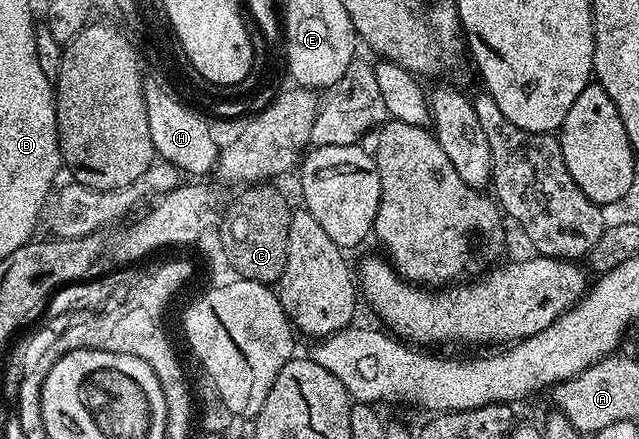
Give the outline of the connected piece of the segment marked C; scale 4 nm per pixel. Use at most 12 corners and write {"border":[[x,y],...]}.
{"border":[[270,183],[247,186],[218,228],[248,280],[286,271],[287,199]]}

